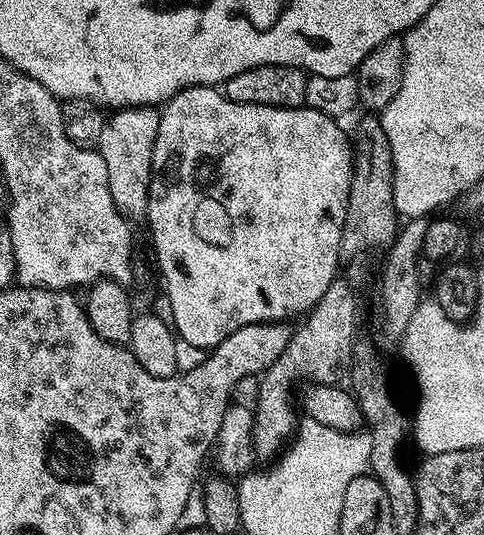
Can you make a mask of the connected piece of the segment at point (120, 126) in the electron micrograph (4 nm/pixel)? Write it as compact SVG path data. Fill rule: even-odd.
M159 107L150 108L122 108L113 111L102 126L102 138L98 151L102 162L106 162L106 182L110 182L110 198L114 198L114 206L121 215L129 221L143 221L148 215L148 191L152 181L152 159L154 158L154 142L158 138L160 125Z

